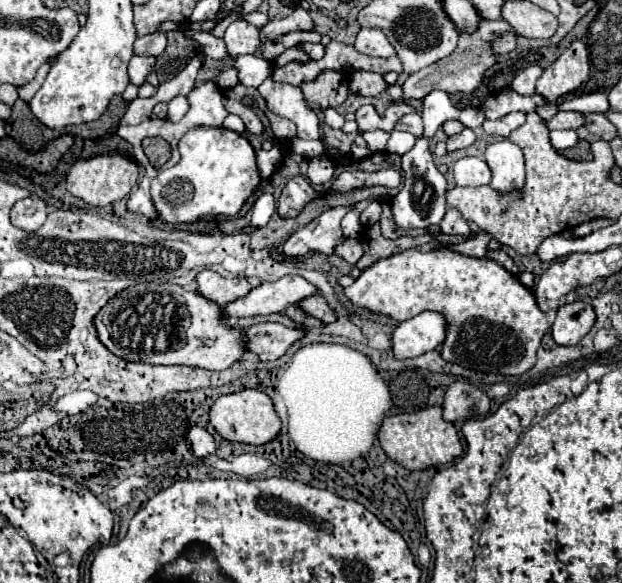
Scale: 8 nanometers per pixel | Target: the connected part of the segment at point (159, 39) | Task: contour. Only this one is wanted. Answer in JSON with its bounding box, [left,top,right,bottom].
[135,33,167,55]

